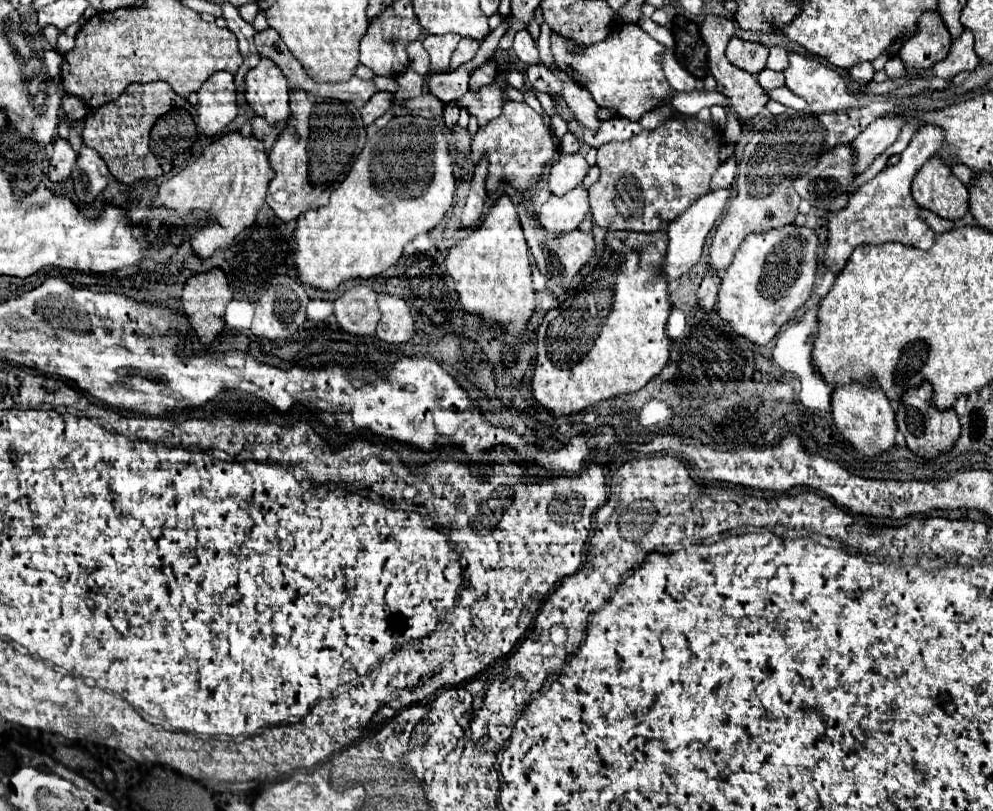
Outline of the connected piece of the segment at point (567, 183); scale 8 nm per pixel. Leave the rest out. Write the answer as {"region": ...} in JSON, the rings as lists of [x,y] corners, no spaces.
{"region":[[[583,153],[561,155],[549,169],[549,191],[551,195],[565,195],[567,191],[581,185],[585,175],[589,173],[589,165]]]}

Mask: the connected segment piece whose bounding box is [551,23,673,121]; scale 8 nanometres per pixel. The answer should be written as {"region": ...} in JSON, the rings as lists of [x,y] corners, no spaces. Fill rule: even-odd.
{"region":[[[617,23],[607,41],[585,49],[573,49],[571,41],[552,32],[551,50],[559,67],[589,89],[599,107],[619,109],[619,113],[629,121],[639,121],[647,111],[667,103],[673,97],[673,89],[663,71],[665,47],[651,35],[643,33],[639,25]]]}

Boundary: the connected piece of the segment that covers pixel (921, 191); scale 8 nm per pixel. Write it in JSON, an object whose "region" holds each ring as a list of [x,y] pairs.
{"region":[[[931,157],[915,175],[915,201],[935,215],[955,221],[969,211],[969,191],[939,157]]]}

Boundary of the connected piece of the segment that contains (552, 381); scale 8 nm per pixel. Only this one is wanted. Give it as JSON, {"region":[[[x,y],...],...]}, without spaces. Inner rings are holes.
{"region":[[[665,227],[657,233],[619,233],[619,237],[615,237],[615,233],[607,233],[605,253],[595,267],[593,287],[587,291],[575,291],[559,309],[545,315],[537,331],[537,363],[531,387],[535,401],[551,415],[561,417],[581,413],[599,401],[635,393],[661,373],[671,347],[665,333],[671,305],[667,303],[667,281],[655,281],[655,277],[663,261],[667,241],[669,237]]]}

